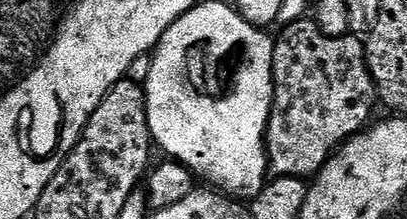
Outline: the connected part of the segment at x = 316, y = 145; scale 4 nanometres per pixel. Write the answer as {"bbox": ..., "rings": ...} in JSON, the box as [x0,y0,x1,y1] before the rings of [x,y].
{"bbox":[264,19,379,179],"rings":[[[312,19],[291,21],[283,29],[286,30],[277,34],[274,42],[274,98],[266,124],[264,150],[274,177],[310,179],[326,166],[344,142],[371,124],[374,105],[379,104],[378,92],[366,62],[366,46],[361,36],[329,37]]]}

